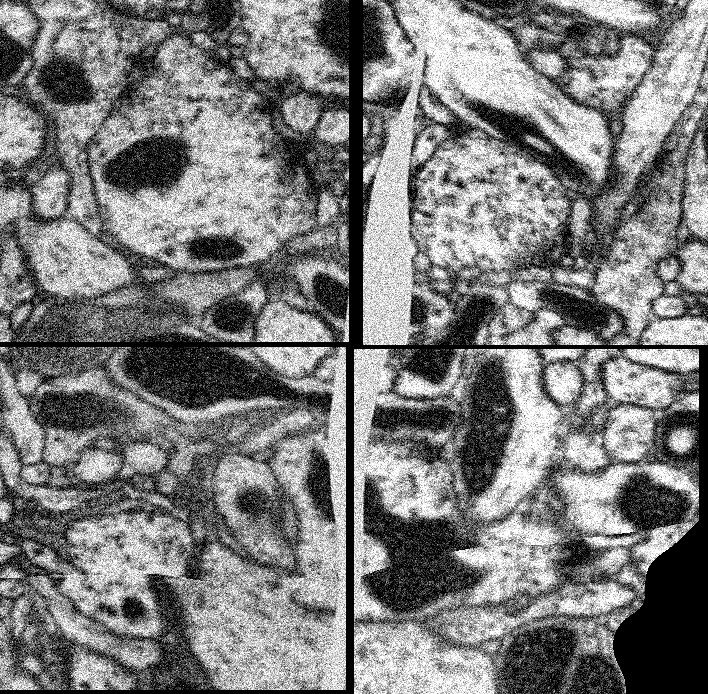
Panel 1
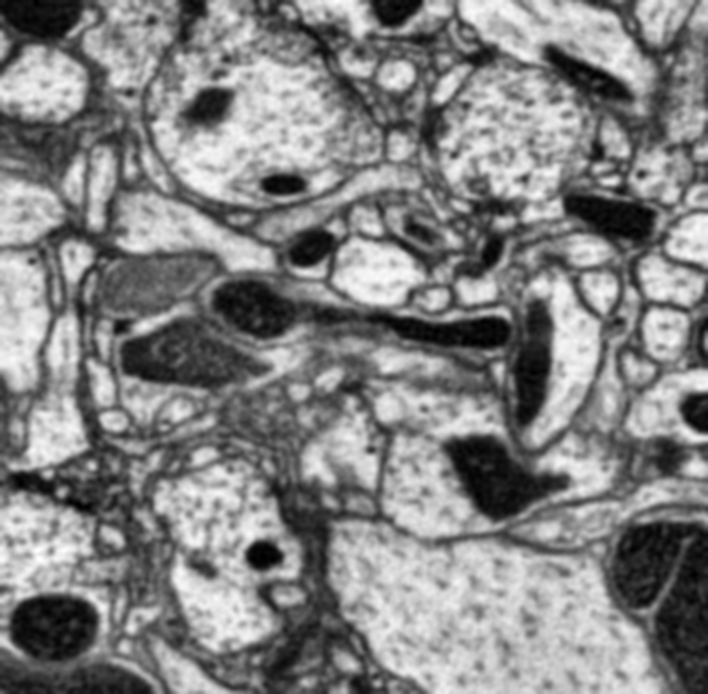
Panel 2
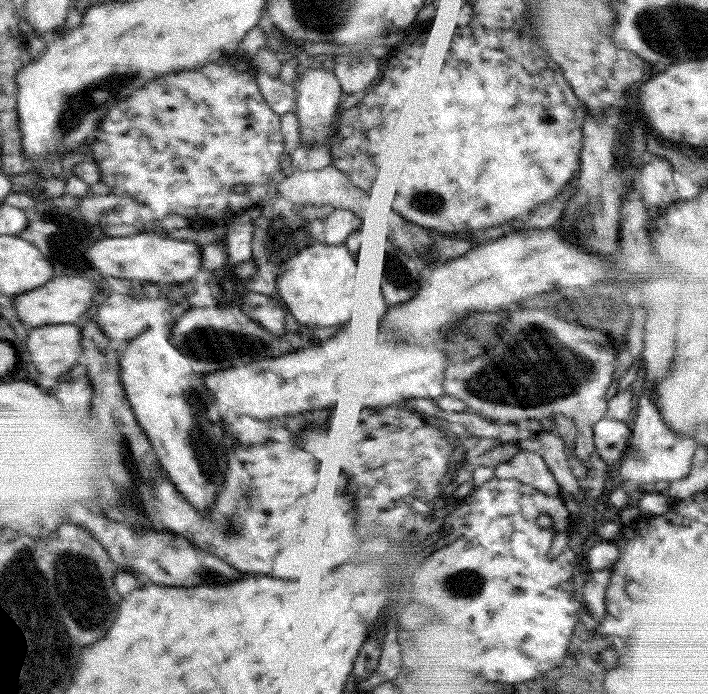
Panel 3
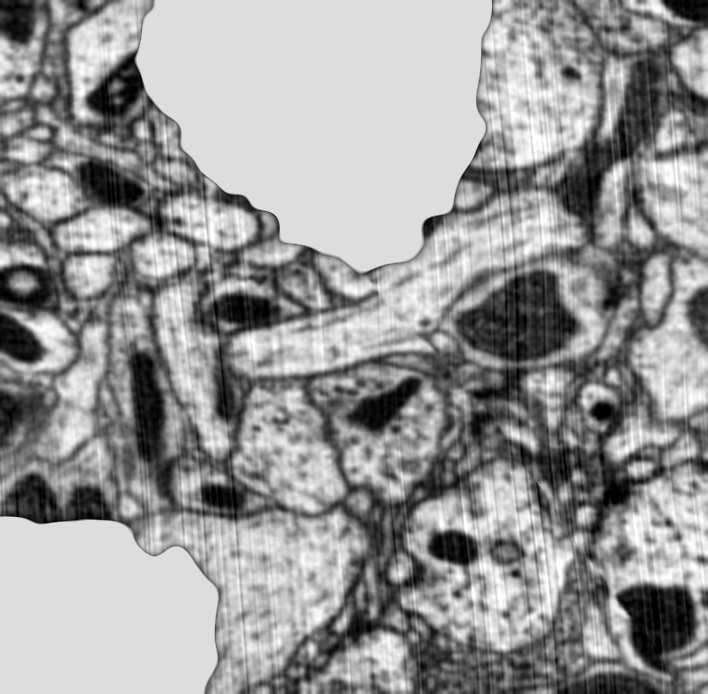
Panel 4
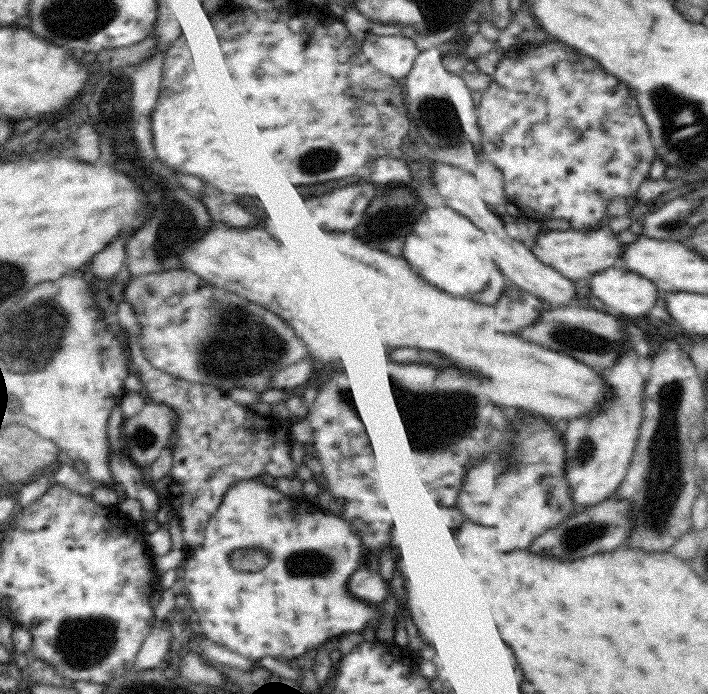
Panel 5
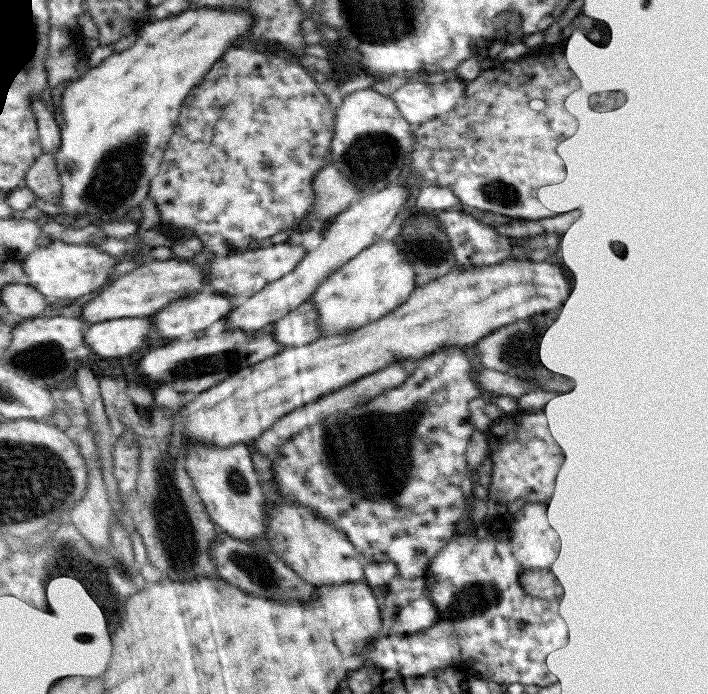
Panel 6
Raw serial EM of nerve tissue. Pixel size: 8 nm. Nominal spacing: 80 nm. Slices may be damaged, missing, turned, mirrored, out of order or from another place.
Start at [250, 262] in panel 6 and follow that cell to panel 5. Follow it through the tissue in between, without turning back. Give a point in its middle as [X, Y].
[573, 254]

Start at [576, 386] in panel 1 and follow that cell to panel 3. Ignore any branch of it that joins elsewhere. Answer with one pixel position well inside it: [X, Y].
[125, 316]

